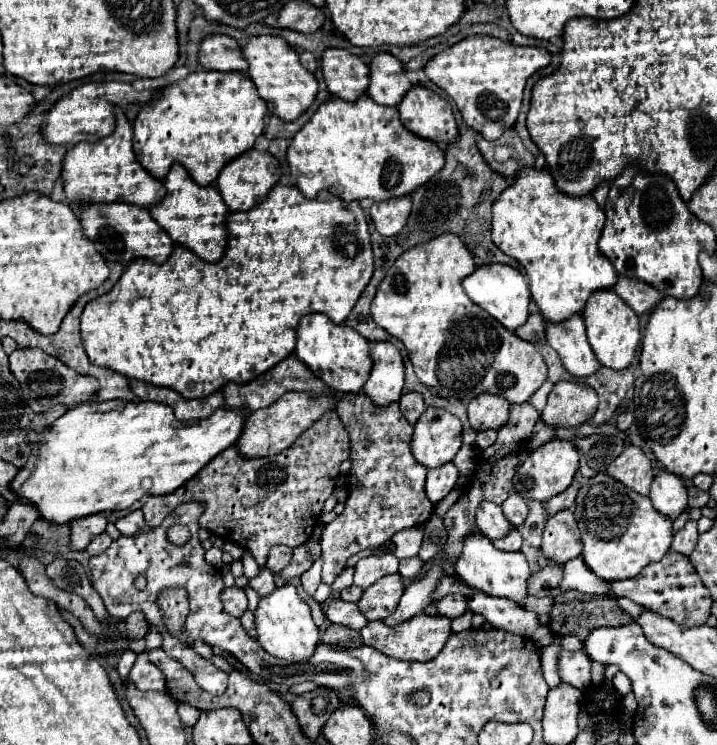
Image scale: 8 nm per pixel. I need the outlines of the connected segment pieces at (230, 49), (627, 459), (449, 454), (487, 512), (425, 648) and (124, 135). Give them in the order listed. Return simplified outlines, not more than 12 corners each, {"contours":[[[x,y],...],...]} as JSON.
{"contours":[[[205,35],[203,69],[243,71],[241,45],[227,35]],[[627,445],[607,475],[649,495],[653,467],[649,457]],[[427,407],[411,451],[425,467],[453,461],[461,421]],[[483,501],[477,529],[493,539],[507,535],[511,523],[501,507]],[[419,613],[401,625],[369,621],[365,645],[405,661],[431,661],[451,619]],[[121,107],[115,131],[63,159],[67,201],[151,207],[163,181],[133,153]]]}

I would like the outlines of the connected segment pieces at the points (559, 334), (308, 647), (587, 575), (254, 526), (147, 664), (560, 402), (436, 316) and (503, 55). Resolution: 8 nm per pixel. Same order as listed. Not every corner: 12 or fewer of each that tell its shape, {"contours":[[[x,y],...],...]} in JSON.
{"contours":[[[579,313],[547,321],[545,339],[563,367],[587,377],[601,367]],[[293,585],[261,597],[259,645],[303,661],[321,641]],[[583,561],[565,563],[559,593],[577,589],[587,595],[611,595]],[[329,411],[279,455],[233,445],[149,495],[155,529],[203,505],[199,527],[263,567],[309,541],[349,437]],[[145,653],[129,673],[139,691],[163,691],[163,673]],[[559,381],[541,419],[579,427],[595,413],[595,389]],[[455,233],[405,251],[371,317],[439,397],[527,403],[547,365],[463,293]],[[471,35],[423,71],[495,141],[515,125],[543,47]]]}

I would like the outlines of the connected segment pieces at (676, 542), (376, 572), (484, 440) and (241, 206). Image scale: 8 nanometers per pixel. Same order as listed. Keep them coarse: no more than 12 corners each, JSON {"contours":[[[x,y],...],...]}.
{"contours":[[[697,521],[675,533],[673,551],[691,555],[697,541]],[[393,551],[363,557],[355,565],[355,585],[367,589],[377,579],[397,573]],[[479,431],[475,445],[481,449],[497,441],[497,431]],[[251,149],[215,181],[229,211],[249,211],[279,181],[277,159]]]}

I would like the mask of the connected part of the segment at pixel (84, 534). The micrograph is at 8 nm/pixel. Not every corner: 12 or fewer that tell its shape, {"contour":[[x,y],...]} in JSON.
{"contour":[[105,513],[71,521],[73,549],[85,549],[107,527]]}

